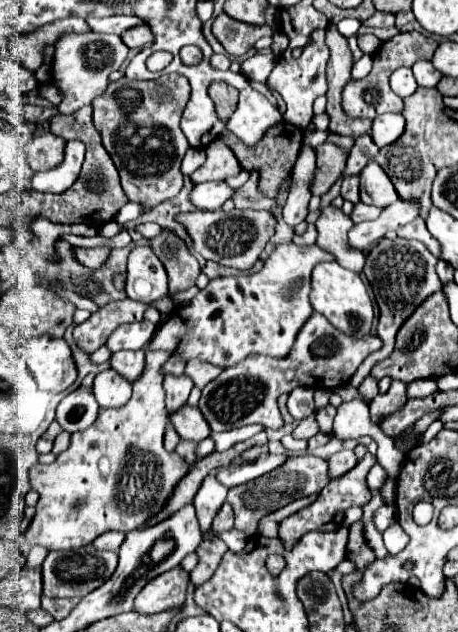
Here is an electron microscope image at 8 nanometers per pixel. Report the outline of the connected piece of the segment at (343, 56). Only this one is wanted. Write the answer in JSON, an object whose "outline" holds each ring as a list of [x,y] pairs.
{"outline":[[[330,24],[328,28],[328,48],[330,48],[330,60],[328,60],[328,106],[326,112],[330,114],[330,132],[340,134],[340,120],[354,120],[344,114],[342,110],[342,90],[350,80],[352,70],[352,54],[348,48],[346,38],[342,38],[336,32],[336,26]]]}

